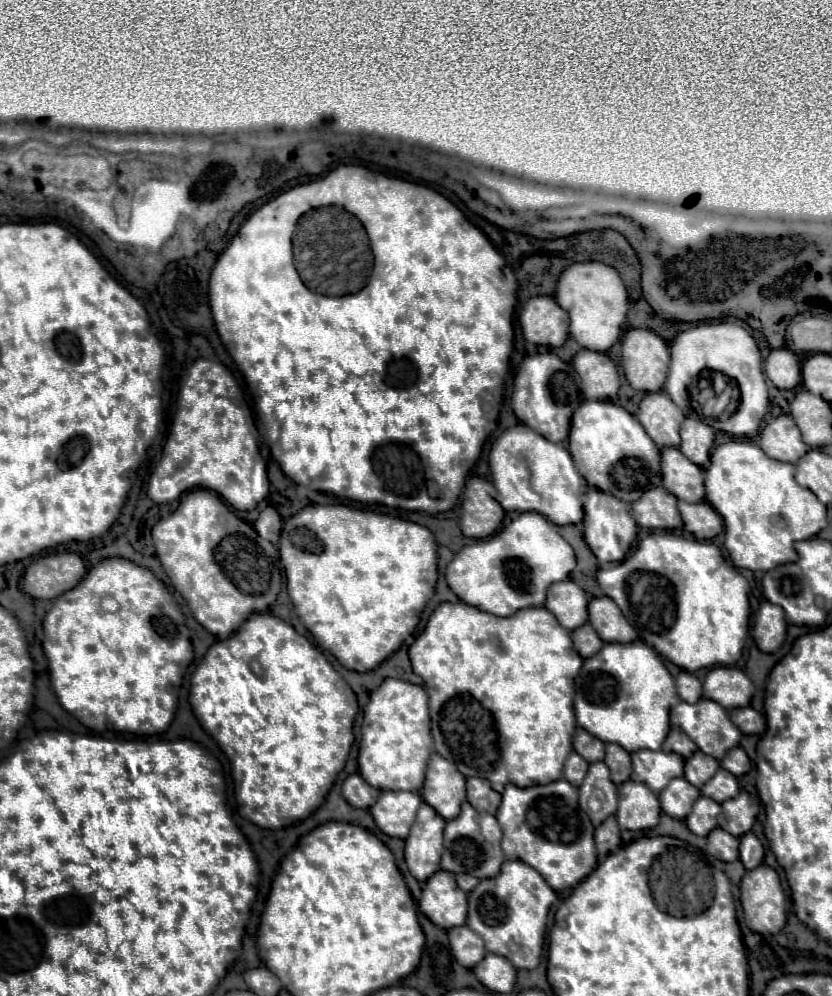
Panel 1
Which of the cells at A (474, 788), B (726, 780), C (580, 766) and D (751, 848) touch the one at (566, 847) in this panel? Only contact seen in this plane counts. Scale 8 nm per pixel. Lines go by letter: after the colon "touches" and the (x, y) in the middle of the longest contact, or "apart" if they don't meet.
A: touches (499, 804)
B: apart
C: touches (570, 782)
D: apart

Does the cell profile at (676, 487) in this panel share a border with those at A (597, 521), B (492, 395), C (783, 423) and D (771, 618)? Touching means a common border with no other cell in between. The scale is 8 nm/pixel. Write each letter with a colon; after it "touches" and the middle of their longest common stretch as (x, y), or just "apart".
A: apart
B: apart
C: apart
D: apart

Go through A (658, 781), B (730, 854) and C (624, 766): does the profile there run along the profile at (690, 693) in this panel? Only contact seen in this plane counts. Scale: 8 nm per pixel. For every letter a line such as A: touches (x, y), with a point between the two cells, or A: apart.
A: apart
B: apart
C: apart

